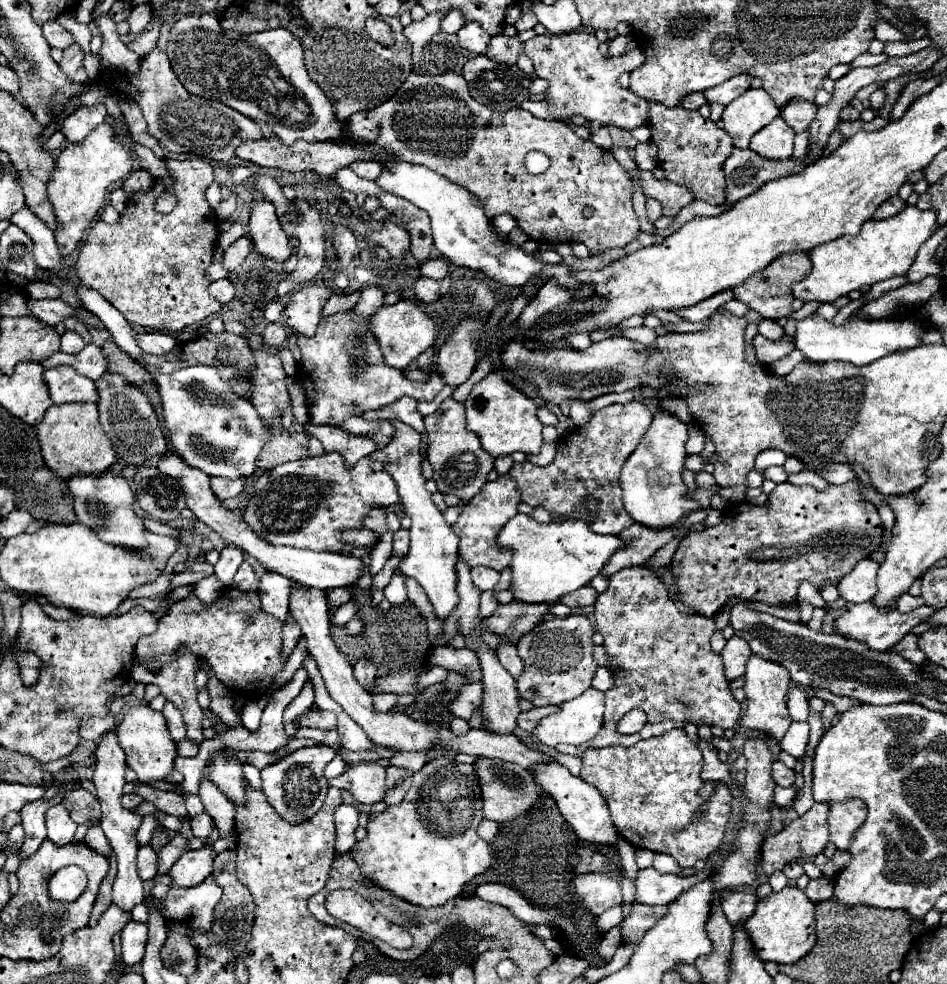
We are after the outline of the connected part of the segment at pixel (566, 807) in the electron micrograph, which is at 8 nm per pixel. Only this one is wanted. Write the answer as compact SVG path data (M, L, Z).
M556 762L536 766L532 770L532 774L534 774L538 786L542 786L542 790L548 792L556 800L556 804L560 808L560 814L574 828L578 838L582 838L582 840L586 840L590 844L596 844L596 846L616 846L618 844L620 836L616 832L616 826L610 820L608 806L604 804L604 800L602 800L600 792L596 792L596 788L586 784L582 778L572 776L568 772L568 768L556 764Z

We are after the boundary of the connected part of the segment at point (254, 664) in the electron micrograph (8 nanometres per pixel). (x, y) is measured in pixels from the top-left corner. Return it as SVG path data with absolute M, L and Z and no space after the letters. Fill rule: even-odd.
M226 588L220 594L220 600L208 608L204 608L204 604L200 604L200 600L190 594L188 598L170 606L168 614L158 620L158 630L154 634L138 640L136 656L140 662L148 662L150 670L156 672L160 666L172 662L180 644L184 644L198 658L208 660L218 680L232 692L254 694L254 690L266 690L272 684L274 674L280 672L286 664L280 658L280 630L280 620L262 610L256 592ZM248 622L252 622L252 626L246 626Z

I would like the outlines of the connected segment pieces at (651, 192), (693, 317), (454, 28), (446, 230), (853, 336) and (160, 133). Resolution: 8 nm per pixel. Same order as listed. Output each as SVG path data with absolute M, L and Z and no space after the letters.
M640 170L640 178L642 178L644 194L648 198L656 198L662 204L664 216L676 216L686 204L694 200L694 194L682 184L674 184L668 180L656 180L652 172L642 172L642 170Z
M724 290L724 292L718 292L716 296L696 304L696 306L690 306L690 308L682 308L682 310L674 310L680 318L684 318L686 322L702 322L706 318L712 316L712 312L716 312L716 308L724 306L728 300L732 300L734 294L732 290Z
M452 10L446 14L444 22L442 22L442 30L448 34L456 34L460 28L464 26L464 16L460 10Z
M394 156L388 160L378 160L382 164L382 174L378 176L376 184L384 188L386 192L392 192L396 196L402 196L410 200L414 206L422 208L430 220L432 220L432 236L434 246L456 266L470 268L482 272L486 278L510 286L510 288L524 288L528 282L534 282L538 278L538 284L542 286L548 280L554 280L562 288L580 288L582 284L572 276L570 268L566 264L544 264L536 258L536 252L526 252L520 246L514 246L506 234L496 232L490 218L486 216L480 200L476 200L464 186L458 186L444 178L442 174L422 166L422 164L410 164L396 160Z
M816 312L810 314L808 318L798 322L794 346L804 352L804 356L812 362L832 362L832 360L842 360L850 362L854 366L864 366L870 364L888 352L898 352L904 348L914 348L920 340L922 328L912 322L910 318L904 320L860 320L856 316L846 318L844 324L836 326L830 320L824 320Z
M156 46L150 54L142 58L138 74L124 72L100 72L98 84L106 84L112 92L120 92L124 98L132 98L148 124L148 132L174 154L194 154L200 158L210 158L228 164L236 154L236 148L244 140L260 140L262 130L254 120L244 118L240 112L220 104L218 100L206 100L190 94L170 68L166 52Z

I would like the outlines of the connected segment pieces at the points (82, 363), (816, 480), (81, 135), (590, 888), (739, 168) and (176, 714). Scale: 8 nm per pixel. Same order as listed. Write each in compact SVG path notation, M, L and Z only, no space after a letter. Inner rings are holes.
M96 344L84 346L84 350L80 350L76 356L66 354L66 352L56 352L48 360L42 362L44 368L48 368L48 366L54 368L54 366L60 366L60 364L68 364L68 366L76 368L80 374L84 374L92 380L98 380L108 372L106 356L104 356L102 348L96 346Z
M804 468L802 472L790 474L788 480L790 480L792 484L796 484L796 486L804 486L804 484L810 484L810 486L814 486L814 488L826 488L826 486L828 486L828 484L822 480L822 476L818 476L816 472L812 472L812 470L808 470L808 468Z
M100 104L100 108L80 108L64 120L62 132L72 144L78 144L88 136L88 132L92 132L92 128L96 128L104 120L106 120L104 104Z
M602 874L576 876L574 886L576 886L576 892L582 896L582 906L596 916L600 916L606 908L616 906L618 898L622 896L620 884Z
M734 150L732 156L724 164L724 174L726 174L726 192L728 200L726 204L734 204L752 192L756 192L762 184L776 180L786 174L796 174L804 166L808 166L812 160L804 158L802 162L796 160L768 160L758 156L752 150Z
M166 702L162 714L164 714L164 718L166 718L166 724L168 724L168 730L170 730L172 738L174 738L176 742L182 740L182 738L186 738L186 724L184 724L184 720L182 720L182 716L180 716L180 710L178 710L172 702Z

